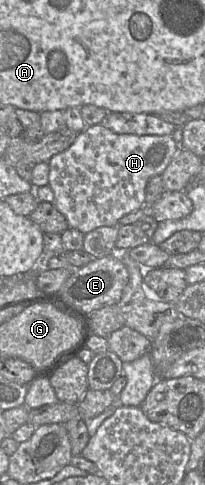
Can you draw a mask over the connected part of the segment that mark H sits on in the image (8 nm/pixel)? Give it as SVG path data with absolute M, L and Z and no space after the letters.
M105 124L86 127L69 148L48 161L48 185L54 192L54 204L65 216L69 228L77 229L83 234L99 227L116 226L124 215L143 208L149 179L162 175L180 147L172 135L118 134Z

